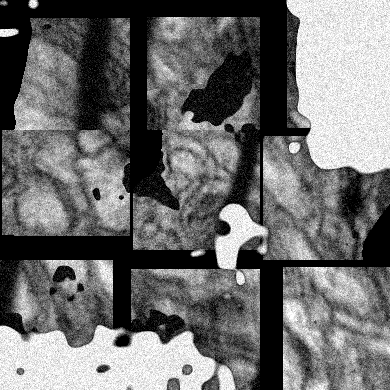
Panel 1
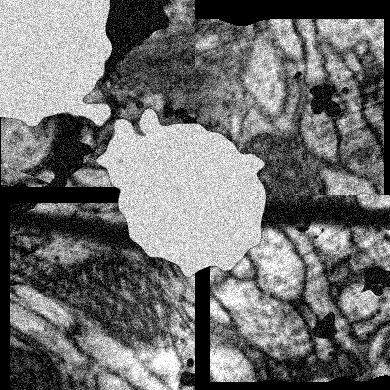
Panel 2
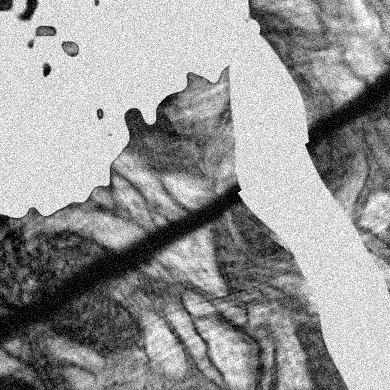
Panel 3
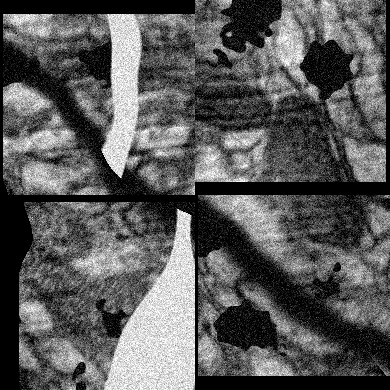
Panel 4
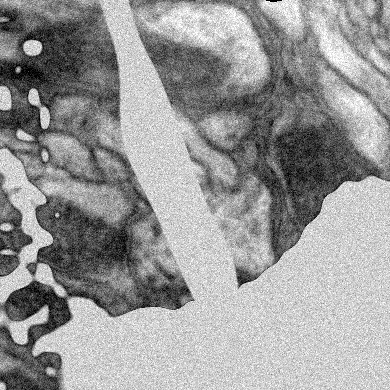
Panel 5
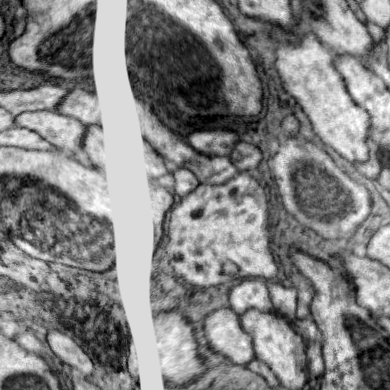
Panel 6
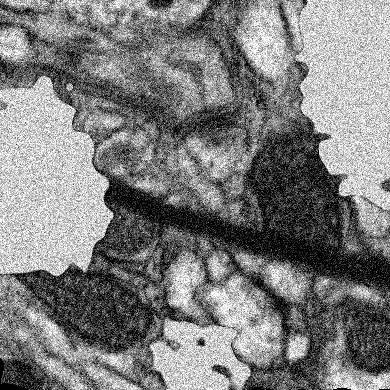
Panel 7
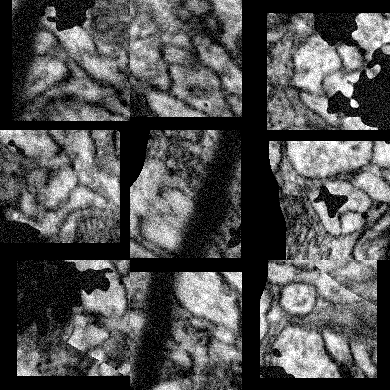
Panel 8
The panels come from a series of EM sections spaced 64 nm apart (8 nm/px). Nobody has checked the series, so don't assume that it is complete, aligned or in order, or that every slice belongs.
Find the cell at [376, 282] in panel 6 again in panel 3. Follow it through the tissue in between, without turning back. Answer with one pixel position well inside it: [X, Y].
[388, 273]

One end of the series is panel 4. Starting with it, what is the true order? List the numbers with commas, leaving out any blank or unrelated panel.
4, 2, 8, 7, 1, 5, 3, 6

